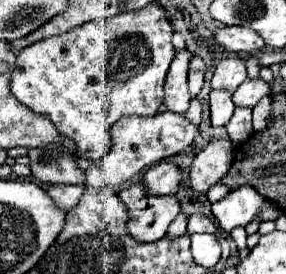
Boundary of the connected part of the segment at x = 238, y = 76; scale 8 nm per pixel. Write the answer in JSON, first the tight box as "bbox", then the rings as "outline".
{"bbox":[211,57,247,93],"outline":[[[227,57],[221,59],[215,67],[215,73],[211,77],[211,89],[225,89],[229,93],[235,93],[235,89],[247,79],[245,63],[239,57]]]}

